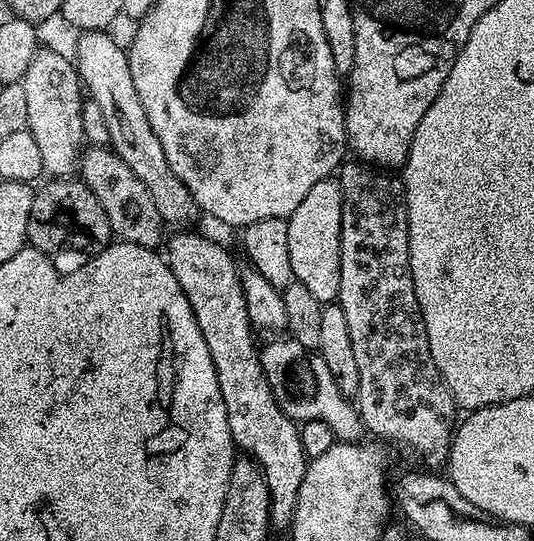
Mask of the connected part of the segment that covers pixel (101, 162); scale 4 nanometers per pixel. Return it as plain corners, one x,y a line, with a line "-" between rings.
90,145
79,159
79,177
89,185
91,192
95,192
95,200
103,204
103,212
107,212
107,220
111,220
113,233
120,241
146,246
148,250
160,247
163,223
159,208
151,201
151,192
143,188
143,180
123,164
112,148

